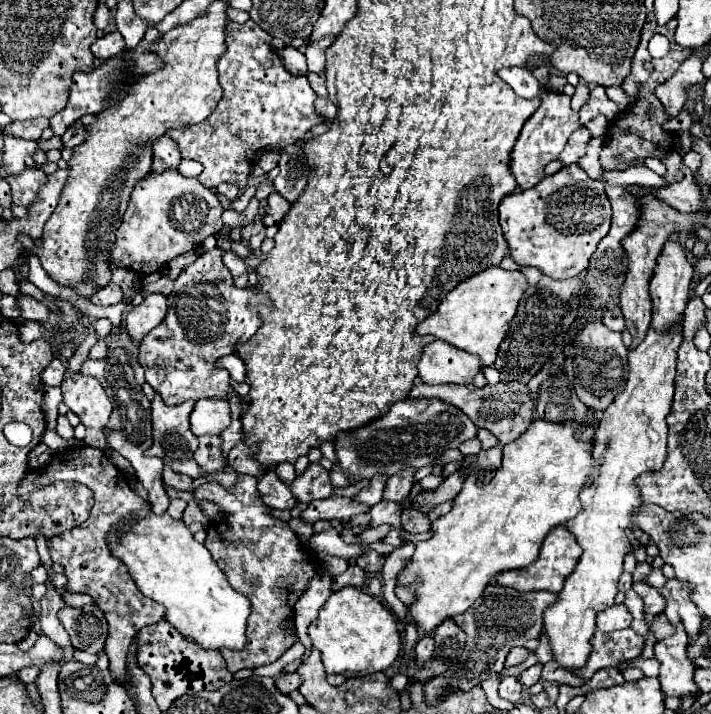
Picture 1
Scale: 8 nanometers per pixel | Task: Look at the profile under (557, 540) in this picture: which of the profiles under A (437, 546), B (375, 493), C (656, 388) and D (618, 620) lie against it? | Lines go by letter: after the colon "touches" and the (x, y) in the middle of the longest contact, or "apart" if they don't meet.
A: touches (537, 555)
B: apart
C: touches (577, 559)
D: apart

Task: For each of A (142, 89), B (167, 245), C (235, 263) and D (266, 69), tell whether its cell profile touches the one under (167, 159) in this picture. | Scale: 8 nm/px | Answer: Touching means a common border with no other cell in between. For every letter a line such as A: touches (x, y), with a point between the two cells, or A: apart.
A: touches (153, 153)
B: touches (163, 171)
C: apart
D: touches (176, 143)

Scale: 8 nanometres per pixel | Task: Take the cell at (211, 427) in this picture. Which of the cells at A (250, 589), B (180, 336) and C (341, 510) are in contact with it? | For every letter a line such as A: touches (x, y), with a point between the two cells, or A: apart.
A: apart
B: touches (211, 397)
C: apart

